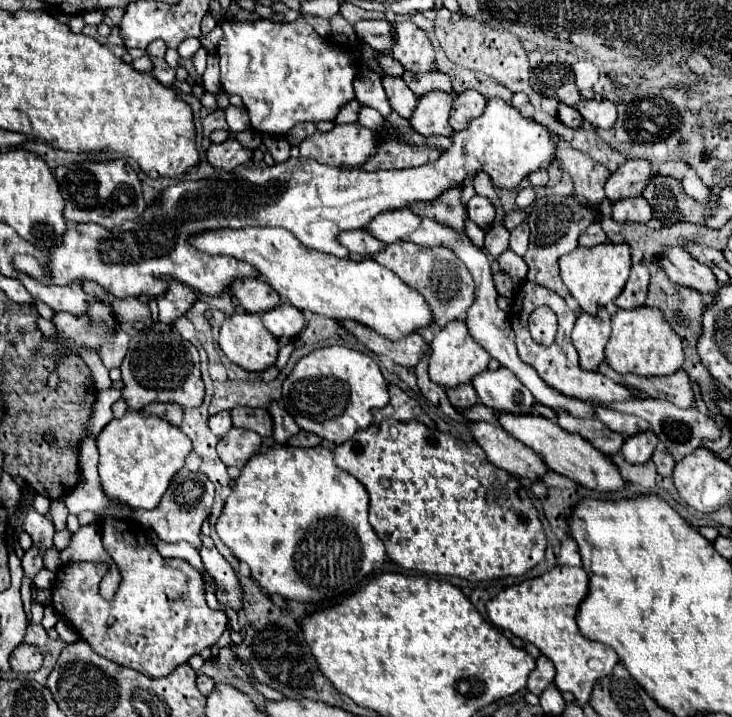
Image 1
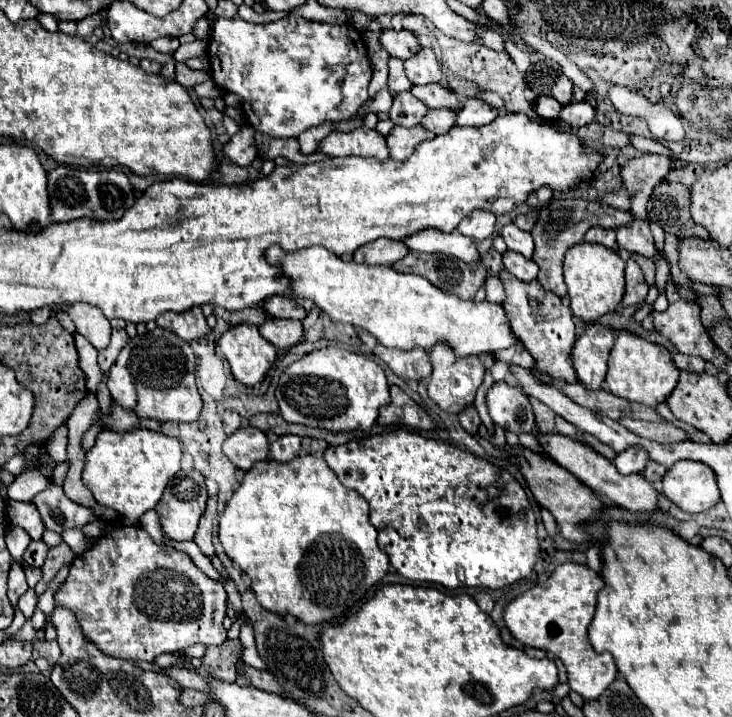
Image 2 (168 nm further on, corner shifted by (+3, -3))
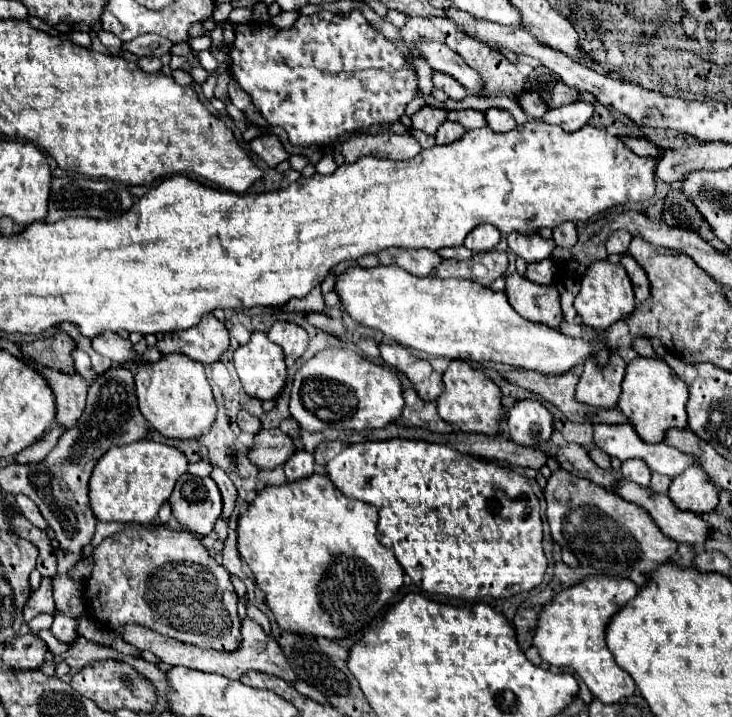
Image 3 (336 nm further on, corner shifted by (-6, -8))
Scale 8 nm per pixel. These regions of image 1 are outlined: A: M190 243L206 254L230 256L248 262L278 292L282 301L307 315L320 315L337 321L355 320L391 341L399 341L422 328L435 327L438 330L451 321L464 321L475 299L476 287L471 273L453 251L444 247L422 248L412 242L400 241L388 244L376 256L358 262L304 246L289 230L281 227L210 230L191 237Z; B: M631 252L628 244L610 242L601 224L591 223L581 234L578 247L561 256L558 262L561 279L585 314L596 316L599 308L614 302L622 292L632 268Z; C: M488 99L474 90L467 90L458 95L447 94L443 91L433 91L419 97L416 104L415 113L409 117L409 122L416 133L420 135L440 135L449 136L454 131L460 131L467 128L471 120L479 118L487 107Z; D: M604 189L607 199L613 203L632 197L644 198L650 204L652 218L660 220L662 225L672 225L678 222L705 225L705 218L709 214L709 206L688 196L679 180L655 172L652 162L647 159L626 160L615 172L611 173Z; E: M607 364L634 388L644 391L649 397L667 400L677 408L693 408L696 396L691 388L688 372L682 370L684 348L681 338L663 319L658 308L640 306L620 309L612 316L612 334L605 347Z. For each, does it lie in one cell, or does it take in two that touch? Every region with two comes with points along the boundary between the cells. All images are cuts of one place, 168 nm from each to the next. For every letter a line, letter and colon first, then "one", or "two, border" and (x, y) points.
A: two, border (371, 257), (391, 269), (422, 295), (432, 312), (434, 326)
B: two, border (609, 241), (590, 247), (578, 246)
C: two, border (453, 95), (448, 120), (453, 131)
D: two, border (658, 173), (649, 179), (643, 189), (642, 196)
E: two, border (681, 369), (668, 375), (651, 377), (632, 373), (625, 373), (623, 375)

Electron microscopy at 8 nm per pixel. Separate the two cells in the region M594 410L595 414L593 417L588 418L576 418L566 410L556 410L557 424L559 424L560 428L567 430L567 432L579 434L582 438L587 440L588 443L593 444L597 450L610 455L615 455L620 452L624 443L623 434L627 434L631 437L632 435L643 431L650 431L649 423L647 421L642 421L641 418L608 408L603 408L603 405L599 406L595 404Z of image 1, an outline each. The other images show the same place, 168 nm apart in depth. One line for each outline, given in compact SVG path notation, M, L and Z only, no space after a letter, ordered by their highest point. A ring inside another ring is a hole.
M594 405L594 416L599 418L605 426L608 426L611 431L627 434L631 437L634 434L641 433L643 431L650 431L650 425L647 421L642 421L641 418L603 408L603 405Z
M566 410L557 411L557 424L560 428L579 434L582 438L593 444L597 450L606 454L615 455L623 447L624 437L621 433L611 431L599 418L576 418Z

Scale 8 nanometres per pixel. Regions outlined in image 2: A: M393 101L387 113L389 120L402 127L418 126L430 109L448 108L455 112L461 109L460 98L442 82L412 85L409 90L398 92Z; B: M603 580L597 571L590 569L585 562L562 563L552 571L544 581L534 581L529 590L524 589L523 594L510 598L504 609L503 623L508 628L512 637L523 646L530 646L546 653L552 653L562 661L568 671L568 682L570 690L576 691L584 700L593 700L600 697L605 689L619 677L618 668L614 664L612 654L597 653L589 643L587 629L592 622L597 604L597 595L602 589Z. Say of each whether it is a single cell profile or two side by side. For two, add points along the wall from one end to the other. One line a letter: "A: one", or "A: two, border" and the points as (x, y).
A: two, border (408, 91), (419, 100), (428, 110)
B: one

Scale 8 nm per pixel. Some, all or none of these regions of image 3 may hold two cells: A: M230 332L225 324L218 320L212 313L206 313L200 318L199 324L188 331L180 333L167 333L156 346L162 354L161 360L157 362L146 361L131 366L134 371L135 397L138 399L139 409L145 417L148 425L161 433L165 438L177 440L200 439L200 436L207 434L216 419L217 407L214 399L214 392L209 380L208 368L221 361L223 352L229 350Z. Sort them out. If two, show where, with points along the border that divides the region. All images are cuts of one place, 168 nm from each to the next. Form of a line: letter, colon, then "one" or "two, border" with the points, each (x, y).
A: two, border (162, 355), (177, 352), (207, 366)

